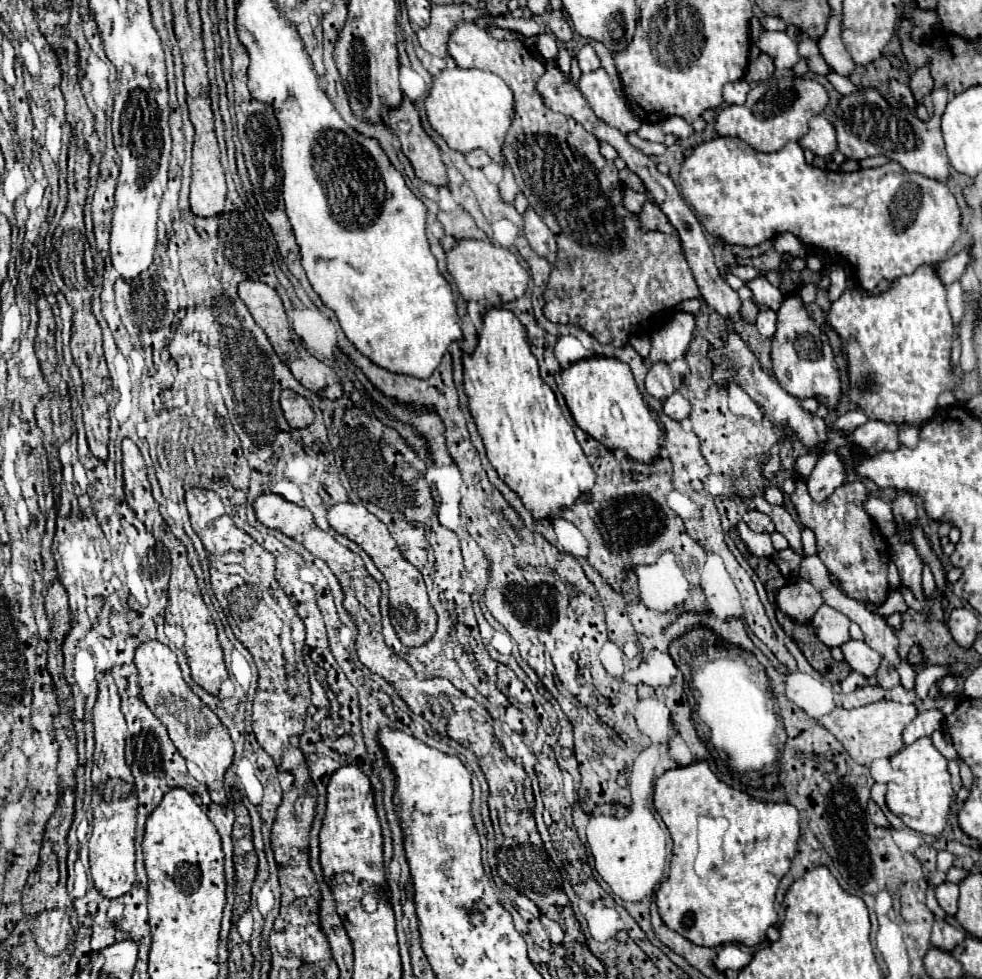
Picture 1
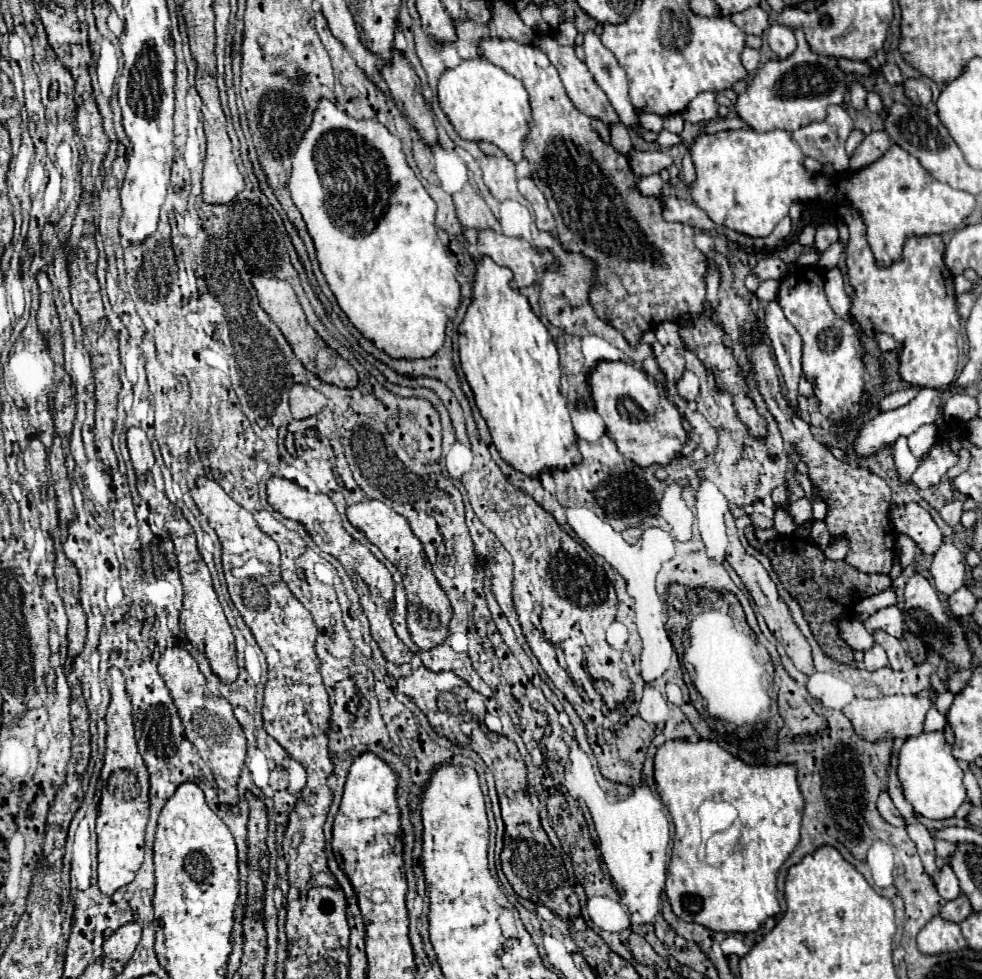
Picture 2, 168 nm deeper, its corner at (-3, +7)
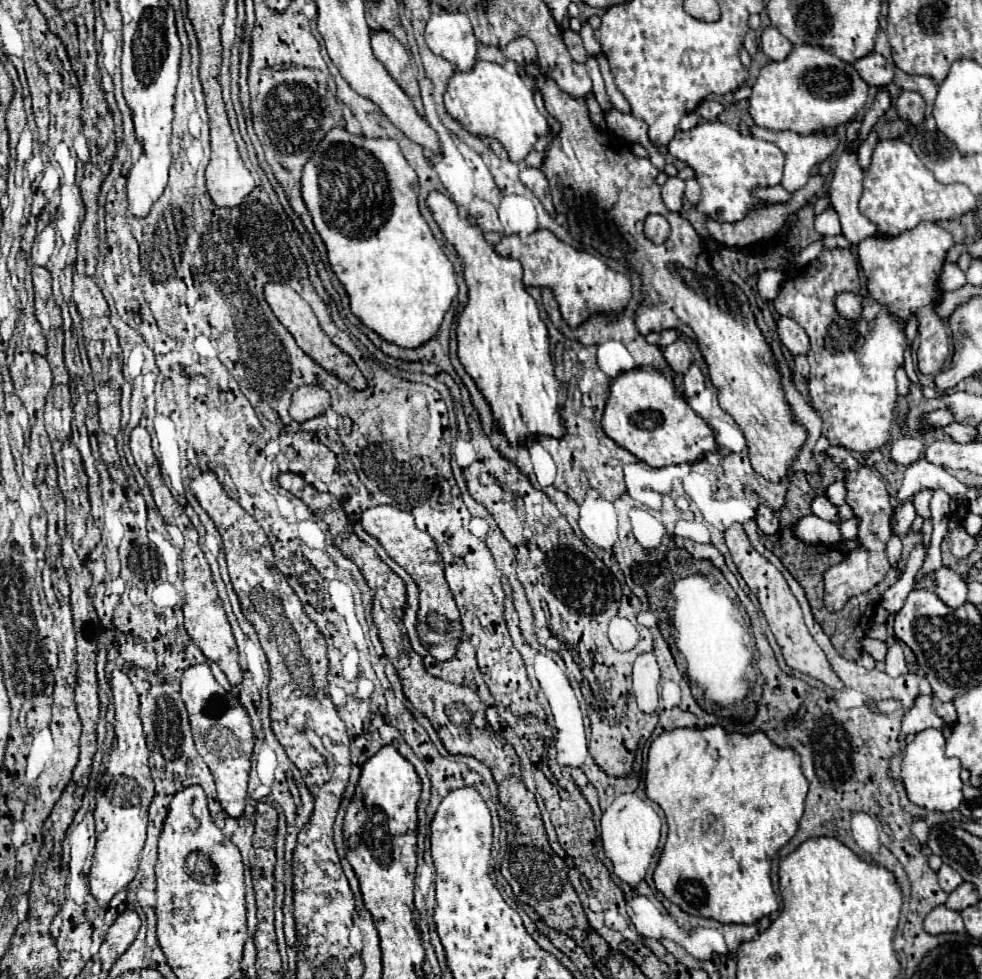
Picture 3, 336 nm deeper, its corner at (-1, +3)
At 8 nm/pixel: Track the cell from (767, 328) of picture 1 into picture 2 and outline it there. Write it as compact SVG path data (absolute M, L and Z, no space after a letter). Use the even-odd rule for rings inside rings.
M772 300L764 314L764 326L772 340L772 348L778 360L778 366L784 374L786 382L786 398L796 406L798 396L798 380L802 376L802 338L798 330L786 320L780 304Z

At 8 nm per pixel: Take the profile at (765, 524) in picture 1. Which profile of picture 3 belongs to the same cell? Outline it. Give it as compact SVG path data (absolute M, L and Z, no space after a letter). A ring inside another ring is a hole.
M758 506L756 524L758 524L758 530L762 534L776 534L778 528L780 528L780 522L778 522L776 514L770 508L766 508L766 506Z

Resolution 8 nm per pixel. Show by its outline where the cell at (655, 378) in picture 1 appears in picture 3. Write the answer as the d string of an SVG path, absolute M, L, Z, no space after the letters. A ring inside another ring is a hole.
M678 338L674 344L662 348L662 352L664 352L666 362L670 364L670 368L672 368L676 374L684 374L684 372L690 368L690 364L692 364L692 360L690 360L690 350L688 350L684 338Z

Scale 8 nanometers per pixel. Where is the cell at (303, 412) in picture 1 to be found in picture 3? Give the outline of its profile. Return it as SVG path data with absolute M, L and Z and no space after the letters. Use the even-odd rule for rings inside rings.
M300 386L292 394L290 416L296 422L306 422L324 414L330 408L330 394L320 386Z

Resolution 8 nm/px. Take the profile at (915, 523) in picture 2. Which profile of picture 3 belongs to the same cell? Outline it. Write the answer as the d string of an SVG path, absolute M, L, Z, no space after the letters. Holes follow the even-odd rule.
M922 490L922 492L918 492L918 494L914 496L914 500L912 500L912 504L914 504L914 508L916 508L916 514L922 516L924 520L930 518L930 508L928 508L930 498L932 498L932 490Z

